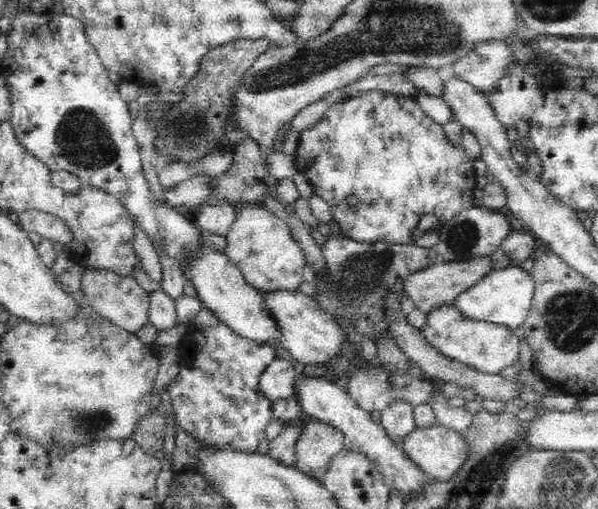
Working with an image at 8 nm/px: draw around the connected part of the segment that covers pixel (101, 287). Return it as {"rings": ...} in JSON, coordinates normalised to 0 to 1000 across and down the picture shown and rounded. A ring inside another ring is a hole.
{"rings":[[[145,525],[135,546],[135,570],[149,597],[189,637],[227,654],[249,635],[251,576],[219,540],[201,540],[189,532],[162,530]]]}

